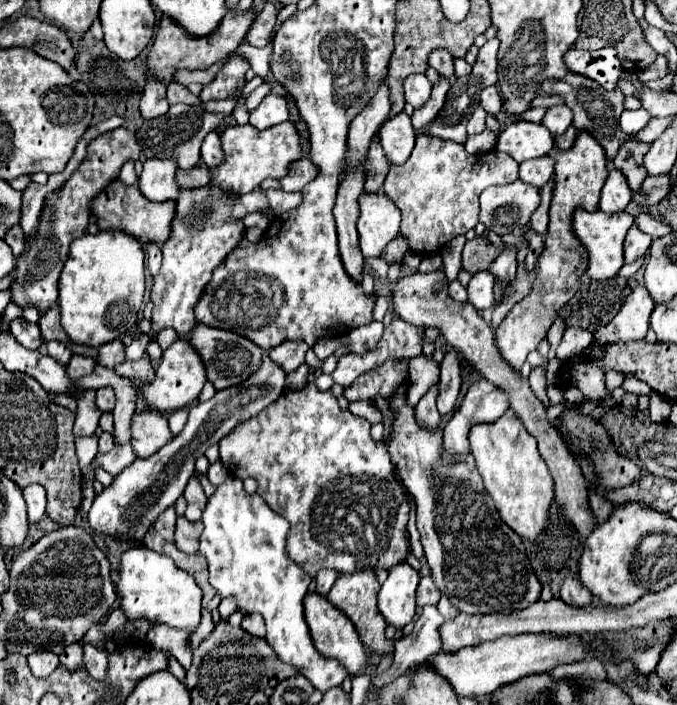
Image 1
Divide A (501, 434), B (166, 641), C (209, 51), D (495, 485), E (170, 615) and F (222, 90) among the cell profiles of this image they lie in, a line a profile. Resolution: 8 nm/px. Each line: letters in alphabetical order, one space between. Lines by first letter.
A D
B
C
E
F

